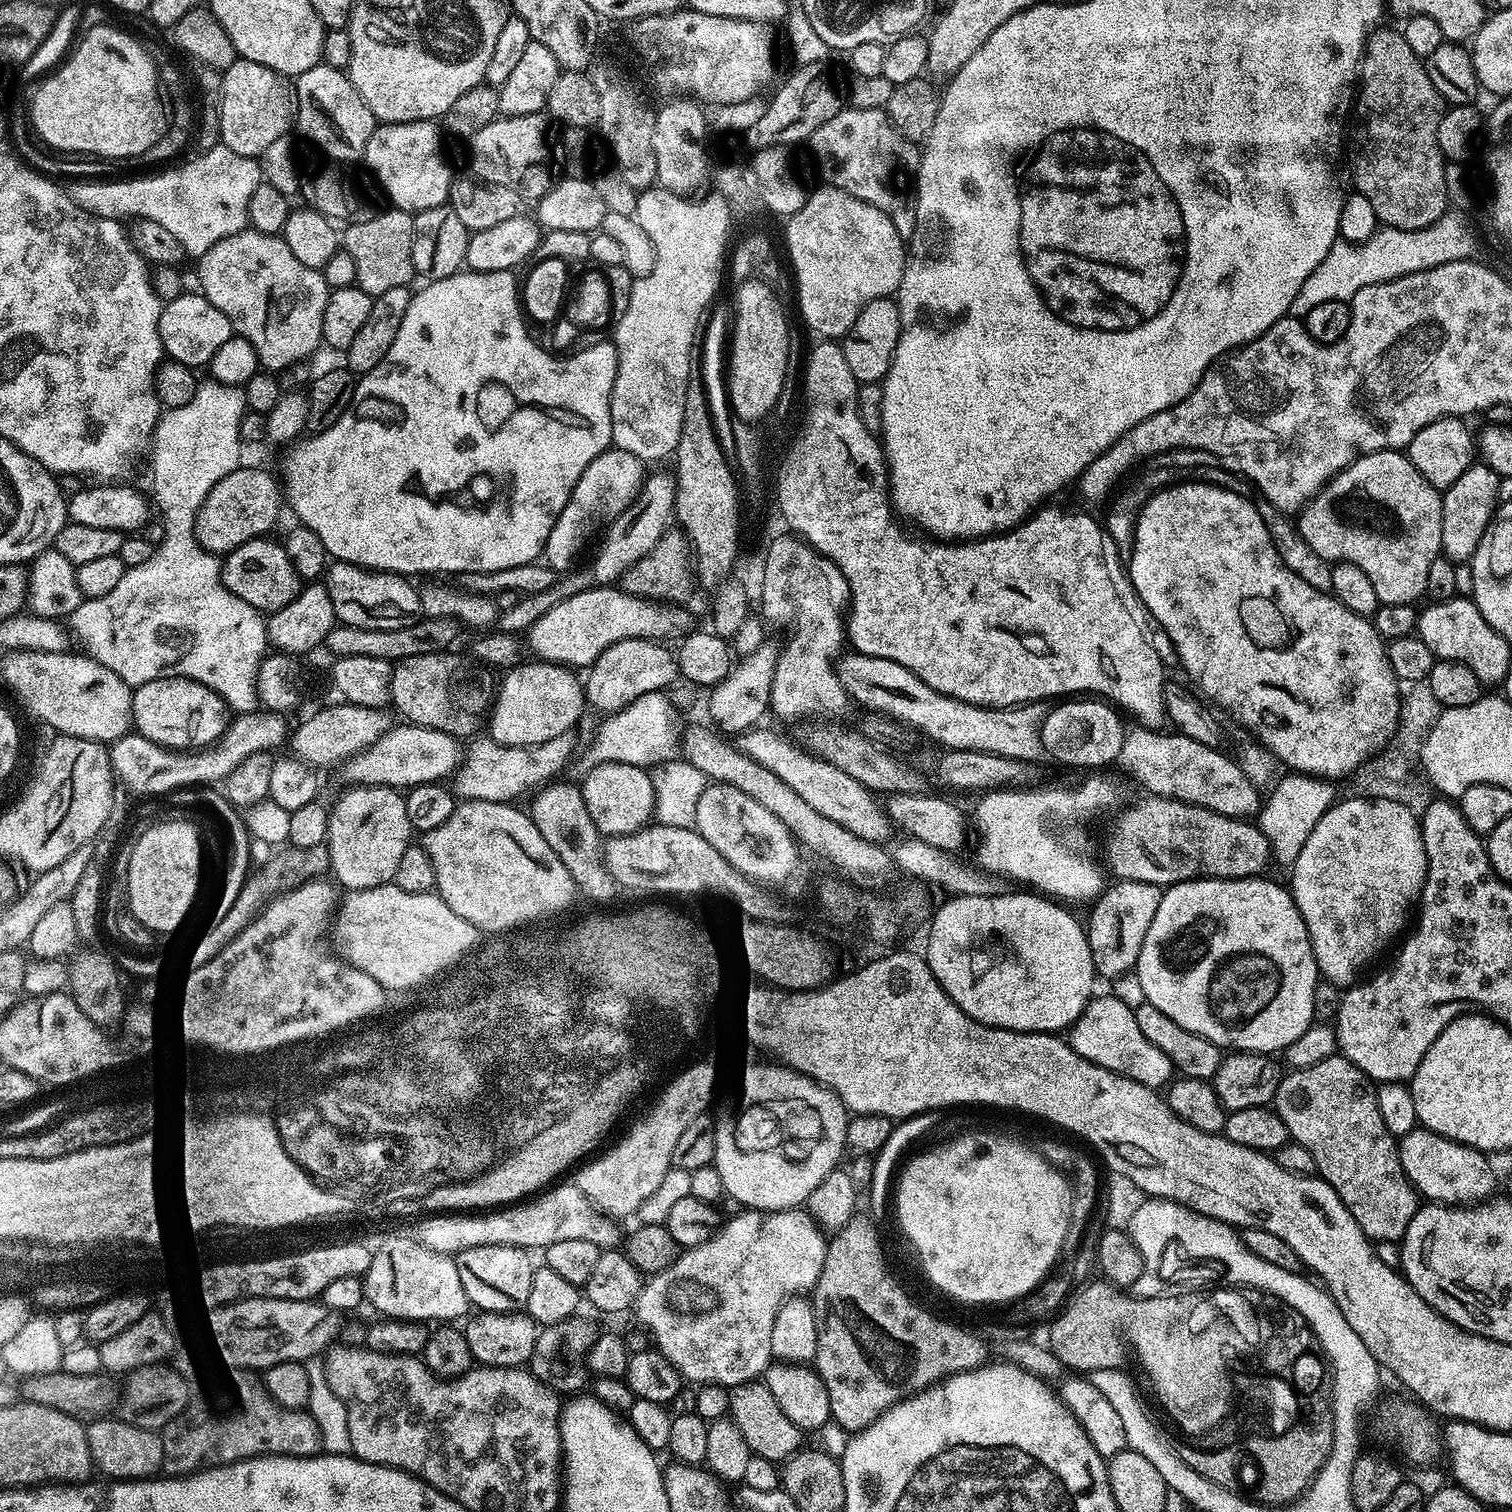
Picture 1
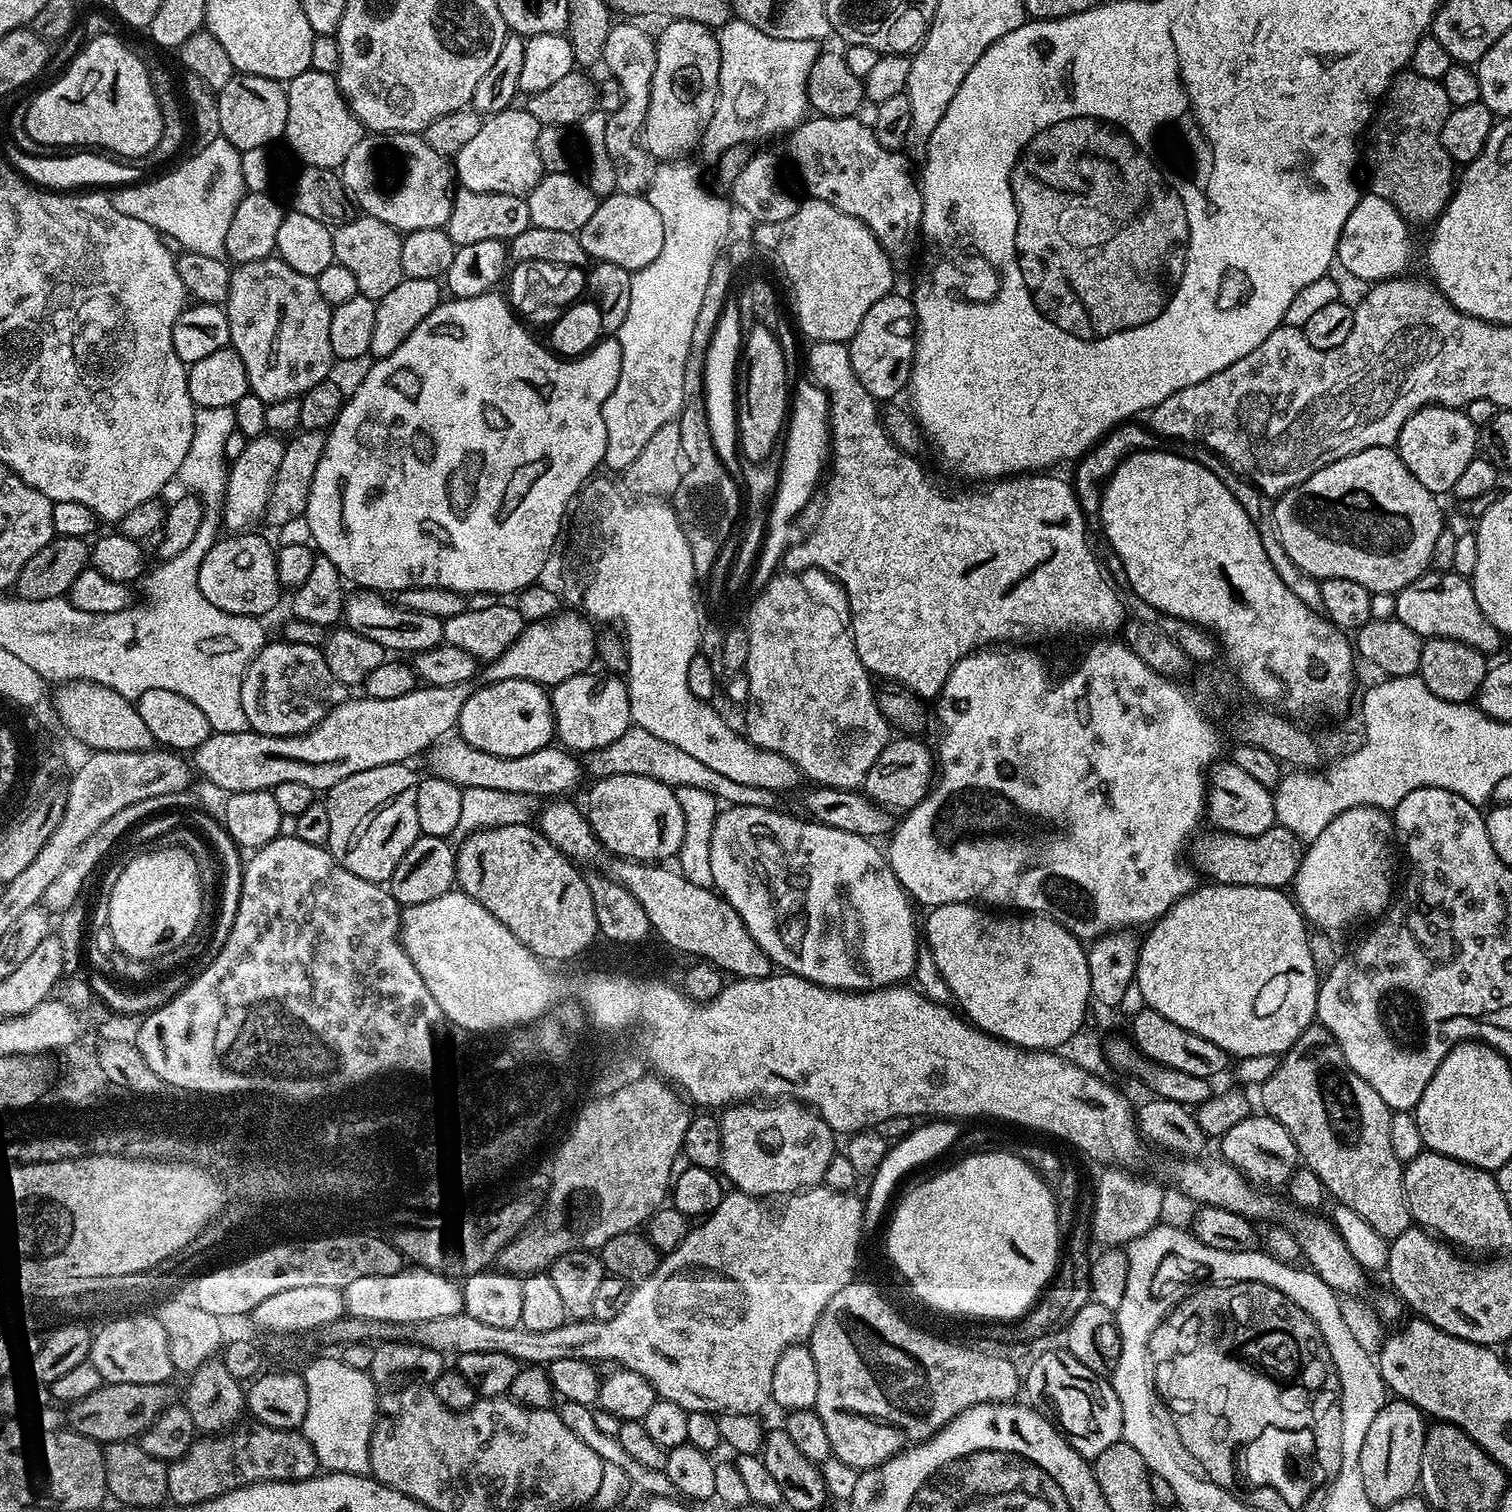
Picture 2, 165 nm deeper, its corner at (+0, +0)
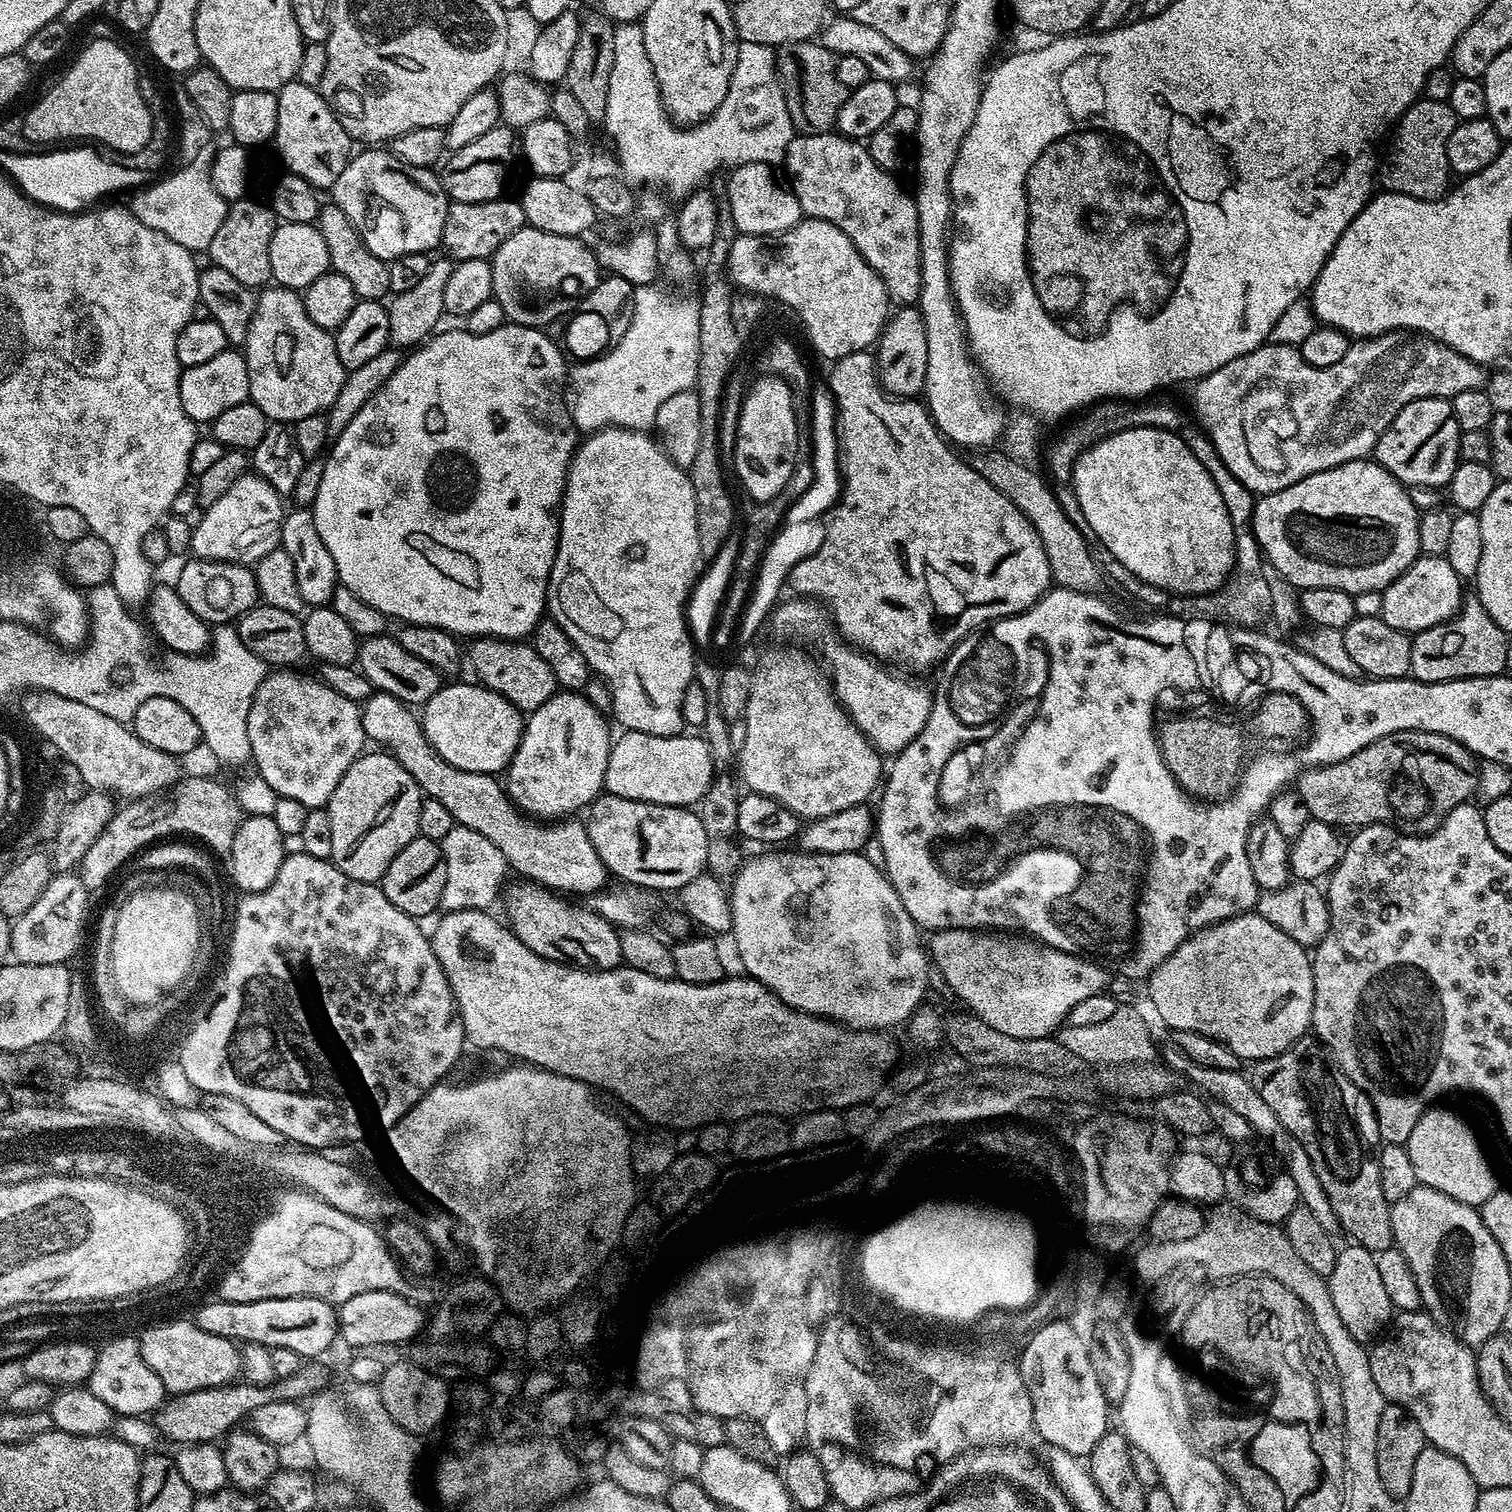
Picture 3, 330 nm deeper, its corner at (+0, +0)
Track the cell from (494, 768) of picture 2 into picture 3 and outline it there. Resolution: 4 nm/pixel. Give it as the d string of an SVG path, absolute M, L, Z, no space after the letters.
M631 730L621 731L621 736L617 735L612 742L612 749L608 755L608 761L606 762L606 774L604 775L604 788L607 789L611 795L622 796L624 798L630 798L631 800L646 800L648 802L654 802L655 804L678 804L681 806L696 806L699 805L704 799L704 796L708 792L708 788L711 787L714 773L717 771L717 766L712 760L712 751L708 745L707 740L703 735L696 734L696 736L688 736L689 734L677 734L674 736L663 736L662 734L652 734L650 732L633 732Z

